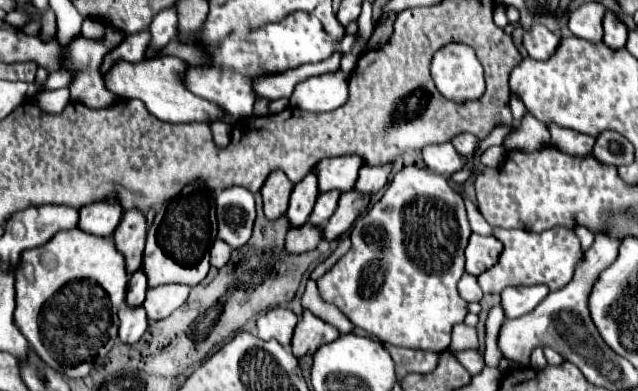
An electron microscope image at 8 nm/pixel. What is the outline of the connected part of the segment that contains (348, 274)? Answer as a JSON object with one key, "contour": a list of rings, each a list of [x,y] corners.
{"contour":[[[404,167],[388,183],[382,199],[356,219],[350,233],[350,251],[318,279],[320,295],[328,303],[338,305],[338,309],[368,335],[398,347],[442,353],[450,347],[452,327],[468,315],[468,303],[458,295],[456,285],[464,273],[464,249],[470,233],[464,201],[448,179],[428,167]]]}

